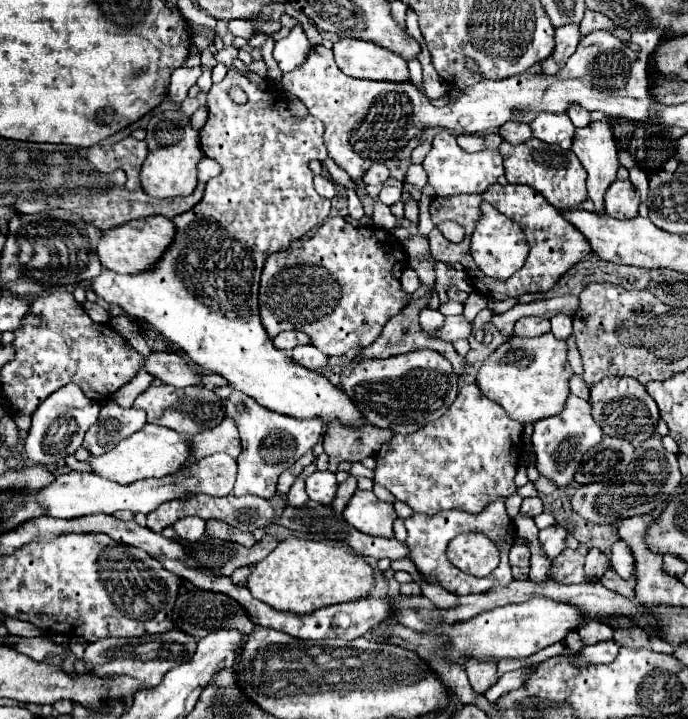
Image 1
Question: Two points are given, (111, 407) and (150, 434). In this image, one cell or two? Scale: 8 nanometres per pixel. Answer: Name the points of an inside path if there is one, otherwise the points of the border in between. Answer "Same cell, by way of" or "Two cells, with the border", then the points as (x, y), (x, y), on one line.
Two cells, with the border (91, 455), (104, 454), (104, 452), (116, 446), (118, 442), (142, 430), (147, 423)

